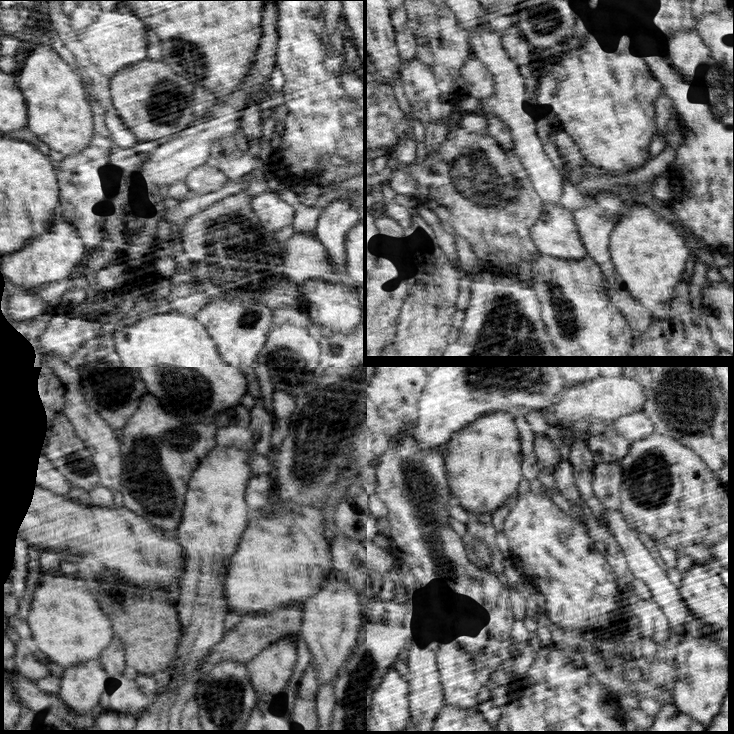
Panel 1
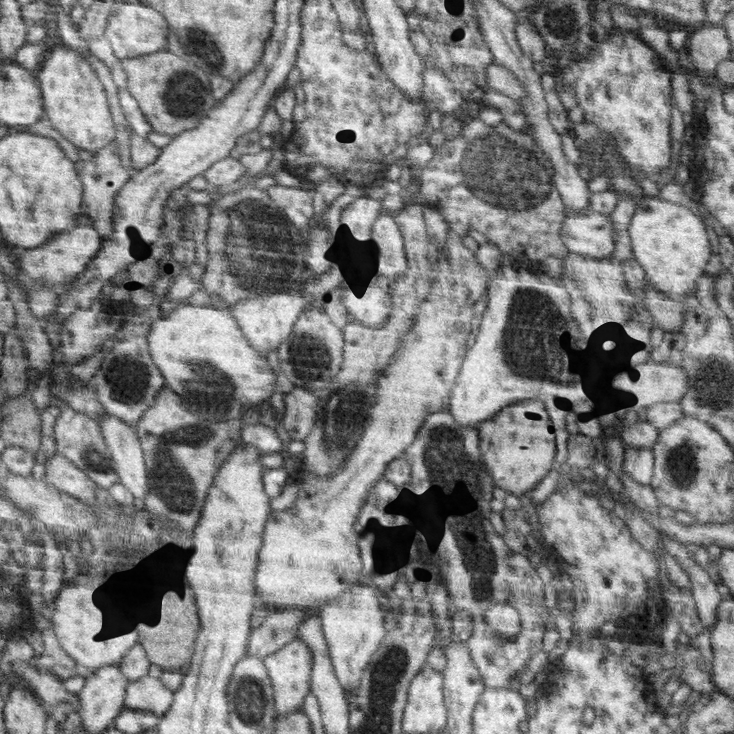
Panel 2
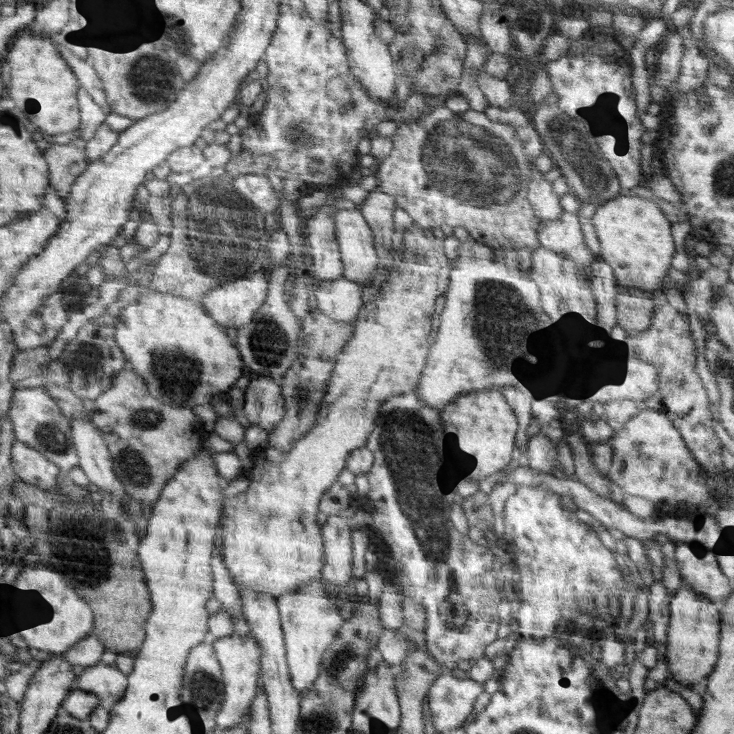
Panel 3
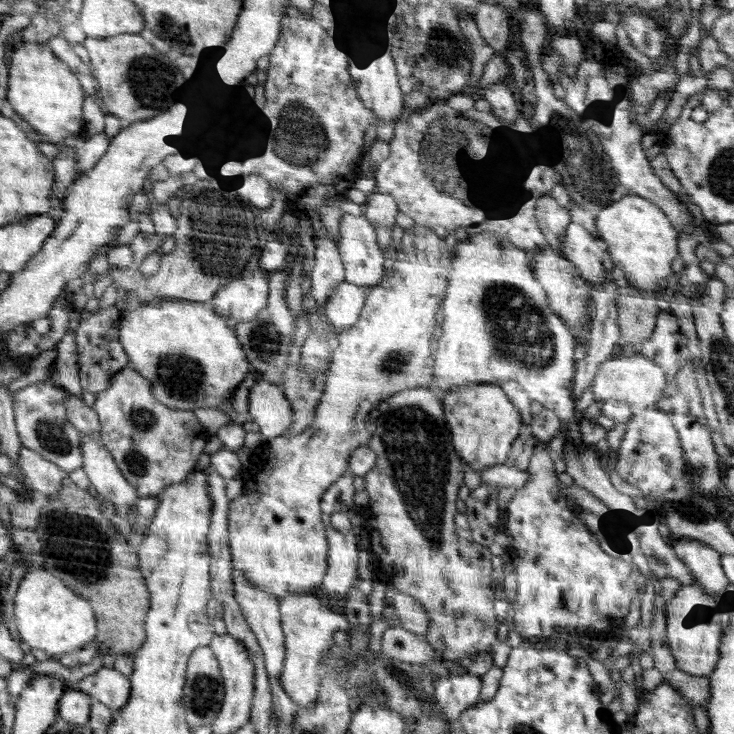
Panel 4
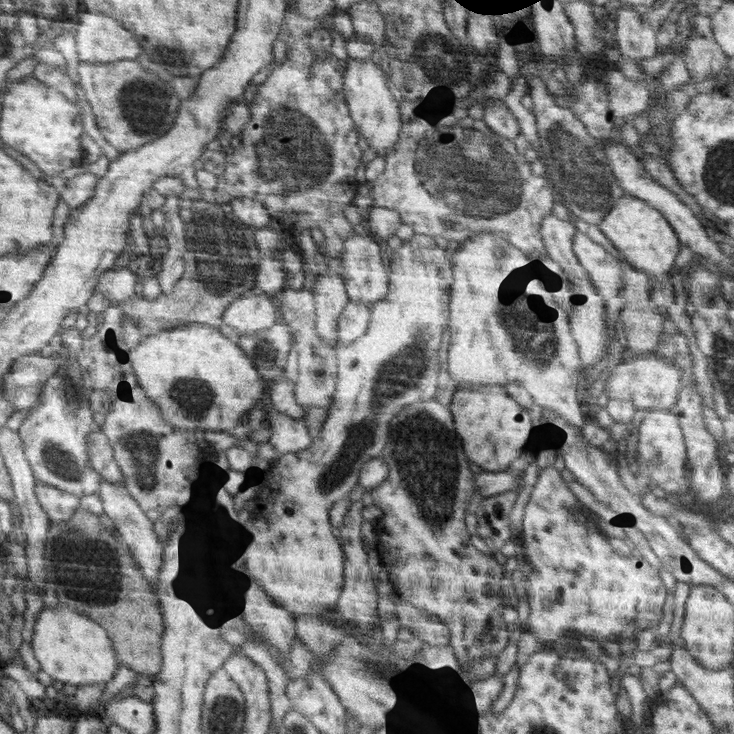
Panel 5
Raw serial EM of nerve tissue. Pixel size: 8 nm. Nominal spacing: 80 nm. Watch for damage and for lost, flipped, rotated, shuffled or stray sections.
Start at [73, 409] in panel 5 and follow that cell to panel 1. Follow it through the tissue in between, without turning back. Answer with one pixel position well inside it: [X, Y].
[68, 453]

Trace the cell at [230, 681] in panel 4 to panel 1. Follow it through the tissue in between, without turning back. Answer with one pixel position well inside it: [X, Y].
[271, 672]

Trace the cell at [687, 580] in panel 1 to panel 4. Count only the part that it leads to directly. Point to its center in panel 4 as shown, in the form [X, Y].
[705, 563]

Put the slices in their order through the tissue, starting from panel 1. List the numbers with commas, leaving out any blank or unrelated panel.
1, 2, 3, 4, 5

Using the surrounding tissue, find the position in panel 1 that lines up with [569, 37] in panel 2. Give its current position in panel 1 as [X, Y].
[553, 42]

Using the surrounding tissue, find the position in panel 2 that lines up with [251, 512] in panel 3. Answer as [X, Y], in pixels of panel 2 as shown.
[295, 526]

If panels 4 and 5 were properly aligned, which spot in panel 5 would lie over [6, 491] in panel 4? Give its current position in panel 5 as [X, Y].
[16, 520]

